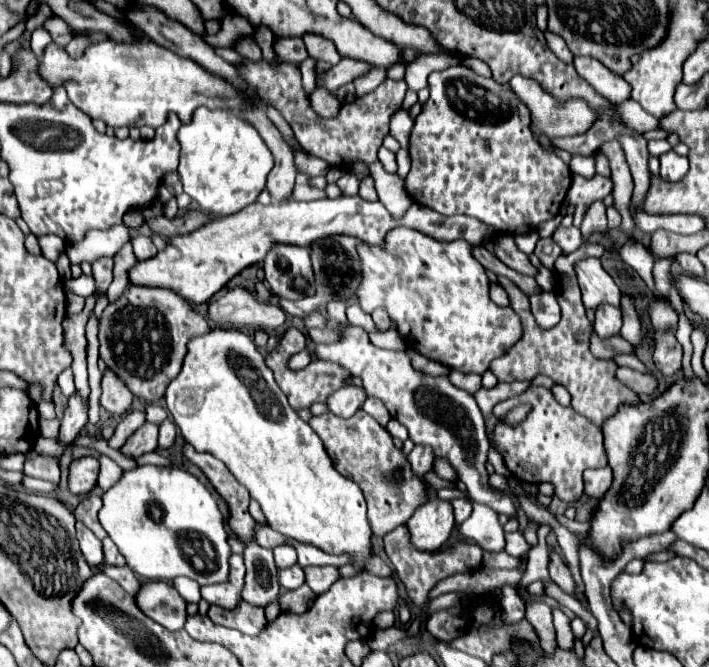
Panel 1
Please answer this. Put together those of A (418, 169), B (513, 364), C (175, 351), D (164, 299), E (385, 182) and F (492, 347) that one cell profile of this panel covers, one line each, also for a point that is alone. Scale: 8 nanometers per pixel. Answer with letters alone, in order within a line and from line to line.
A
B
C D
E
F

